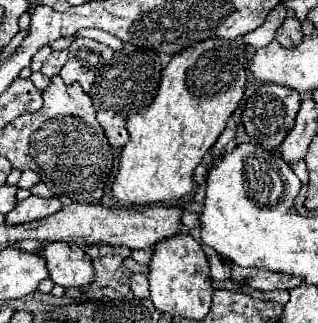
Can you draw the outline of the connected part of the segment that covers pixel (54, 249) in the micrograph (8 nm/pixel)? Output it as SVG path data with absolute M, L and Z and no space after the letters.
M49 243L45 251L37 251L45 259L49 269L49 279L63 287L83 287L93 279L91 257L81 251L79 245Z

